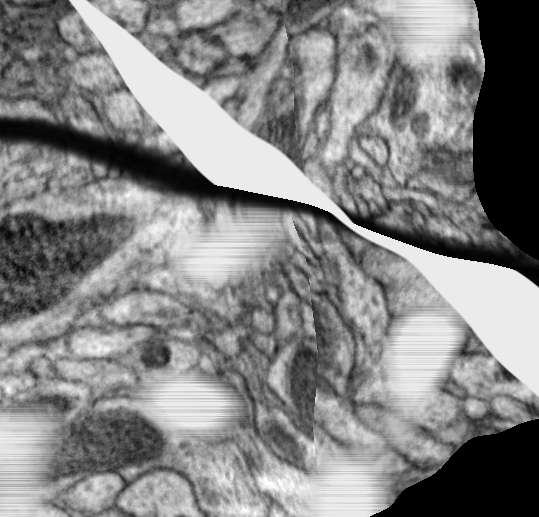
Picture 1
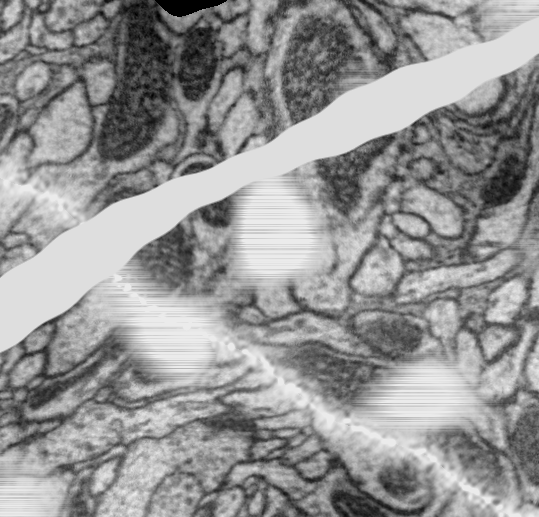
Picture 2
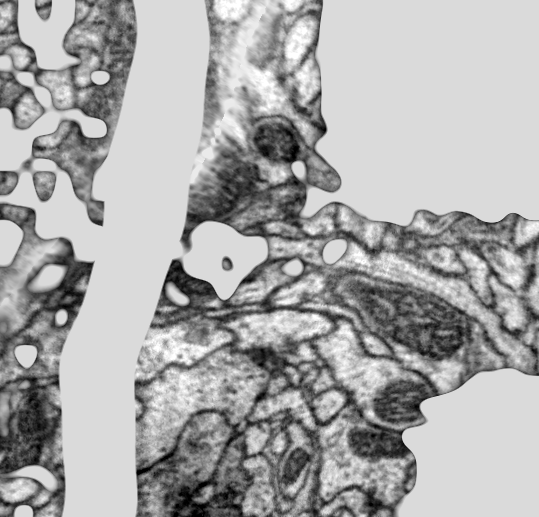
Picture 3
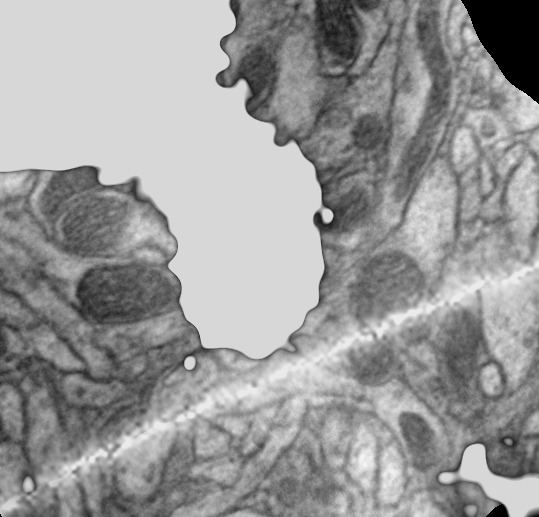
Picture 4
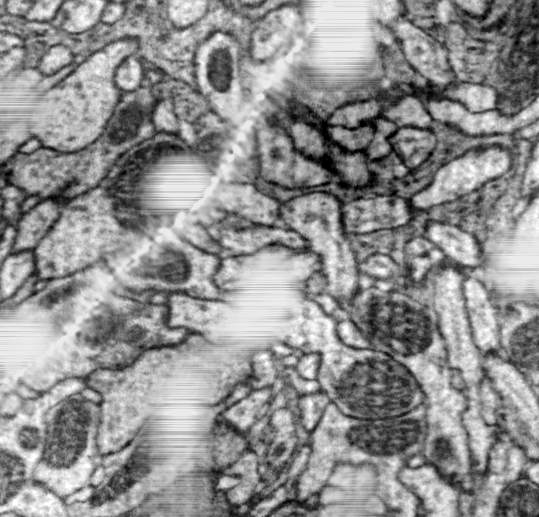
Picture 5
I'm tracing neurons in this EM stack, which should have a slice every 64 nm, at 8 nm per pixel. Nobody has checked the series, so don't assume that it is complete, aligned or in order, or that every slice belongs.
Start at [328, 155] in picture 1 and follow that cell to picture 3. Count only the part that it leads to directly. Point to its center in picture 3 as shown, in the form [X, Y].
[369, 379]

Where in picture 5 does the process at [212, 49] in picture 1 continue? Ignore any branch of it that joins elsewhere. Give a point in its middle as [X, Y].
[462, 247]

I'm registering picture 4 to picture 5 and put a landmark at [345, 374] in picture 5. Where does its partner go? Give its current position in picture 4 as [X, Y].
[134, 223]

